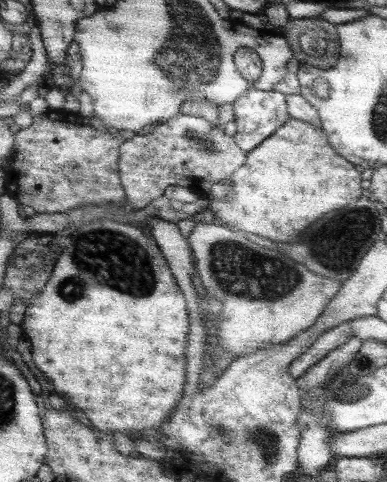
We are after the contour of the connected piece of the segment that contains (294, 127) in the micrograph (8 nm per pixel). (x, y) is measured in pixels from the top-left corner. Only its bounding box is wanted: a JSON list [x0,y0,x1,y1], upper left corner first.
[205,119,361,243]

